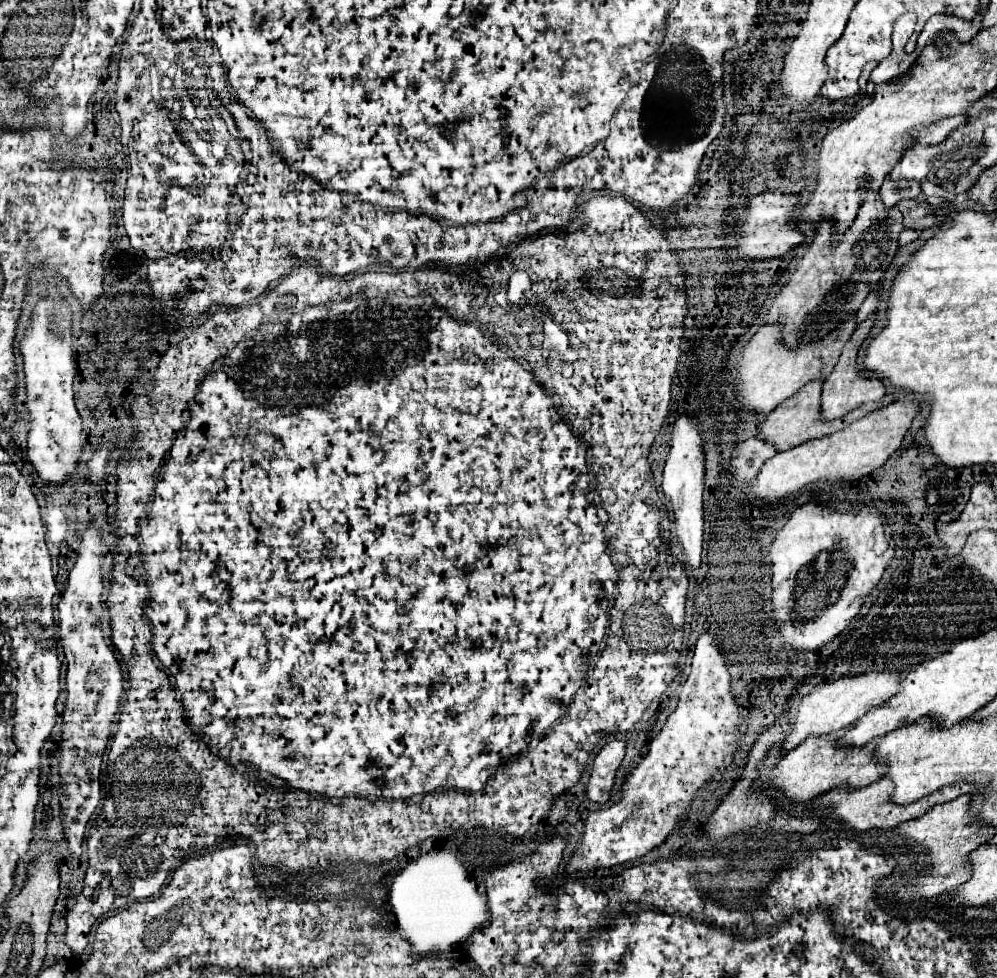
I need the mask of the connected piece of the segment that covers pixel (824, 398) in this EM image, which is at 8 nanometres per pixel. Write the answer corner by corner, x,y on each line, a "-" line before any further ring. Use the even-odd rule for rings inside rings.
875,312
869,314
869,316
857,326
857,330
853,332
851,340
849,340
849,342
845,344
845,348
843,348
843,354
841,354
841,358
839,358
839,364
835,366
835,370
831,372
831,376
825,380
825,384
823,384
823,394
821,394
821,412
823,412
823,418
825,418
825,420
839,418
839,416
851,412
853,408
861,406
863,402
869,402
869,400
877,402
877,400
881,400
881,398
885,396
885,386
883,386
883,382
881,382
879,378
875,378
875,376
871,376
871,374
863,374
861,370
857,370
859,348
861,348
861,344
869,338
869,332
871,332
873,324
875,324

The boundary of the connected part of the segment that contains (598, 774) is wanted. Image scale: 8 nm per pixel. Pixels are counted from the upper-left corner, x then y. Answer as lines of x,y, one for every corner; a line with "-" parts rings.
611,740
597,754
591,770
591,780
587,784
587,796
591,802
605,804
611,798
615,776
625,758
625,750
627,750
625,740

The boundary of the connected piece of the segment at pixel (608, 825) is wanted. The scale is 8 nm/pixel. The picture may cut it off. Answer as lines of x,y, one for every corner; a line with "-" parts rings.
705,632
695,644
691,674
683,684
677,710
669,716
659,736
649,742
649,754
627,778
621,802
587,816
581,846
567,870
575,872
623,864
659,846
685,818
699,790
707,782
721,778
723,772
733,766
735,752
745,736
739,726
739,706
731,694
731,674
723,650
715,638

